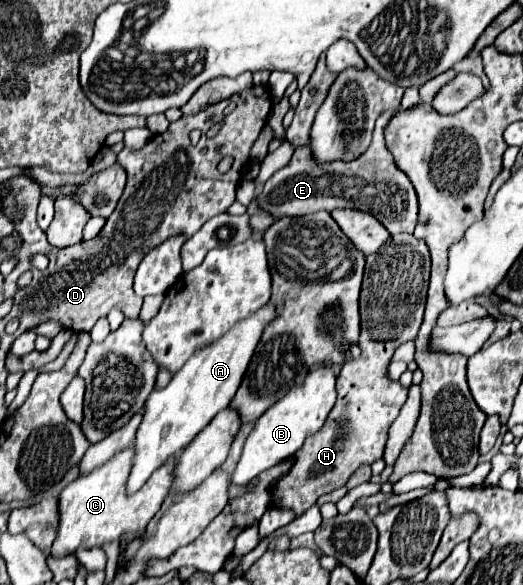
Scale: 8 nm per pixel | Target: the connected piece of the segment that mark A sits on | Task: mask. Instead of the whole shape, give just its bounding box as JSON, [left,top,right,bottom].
[126,304,274,494]

